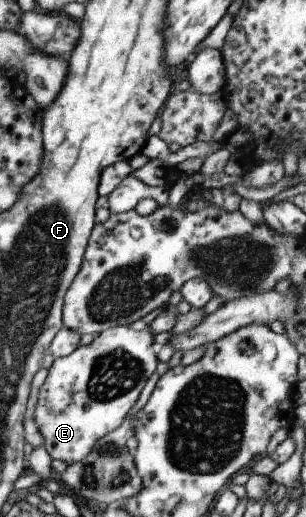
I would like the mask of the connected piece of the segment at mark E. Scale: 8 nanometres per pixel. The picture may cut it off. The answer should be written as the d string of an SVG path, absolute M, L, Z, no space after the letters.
M131 325L114 326L104 330L91 344L79 345L75 352L54 360L35 408L35 424L51 458L69 464L79 462L99 438L123 424L160 362L153 336L148 326L141 330Z

